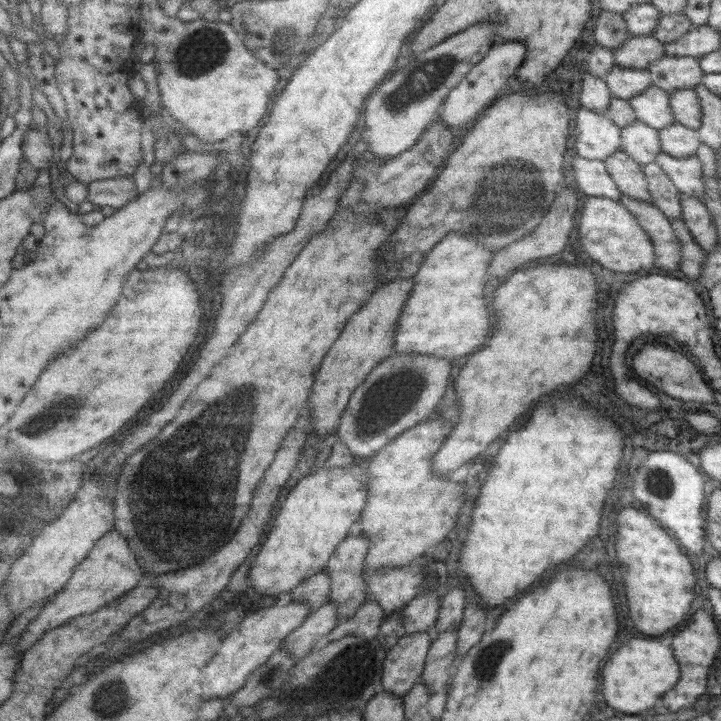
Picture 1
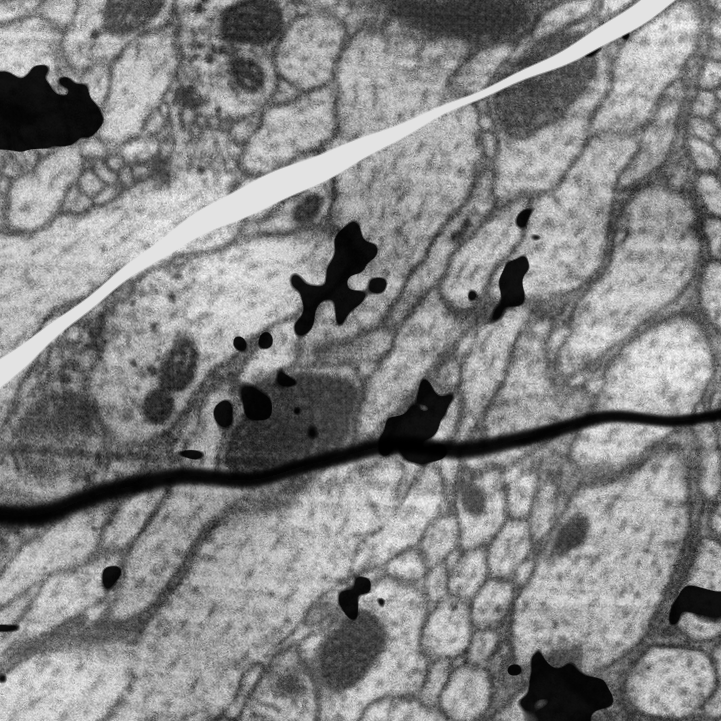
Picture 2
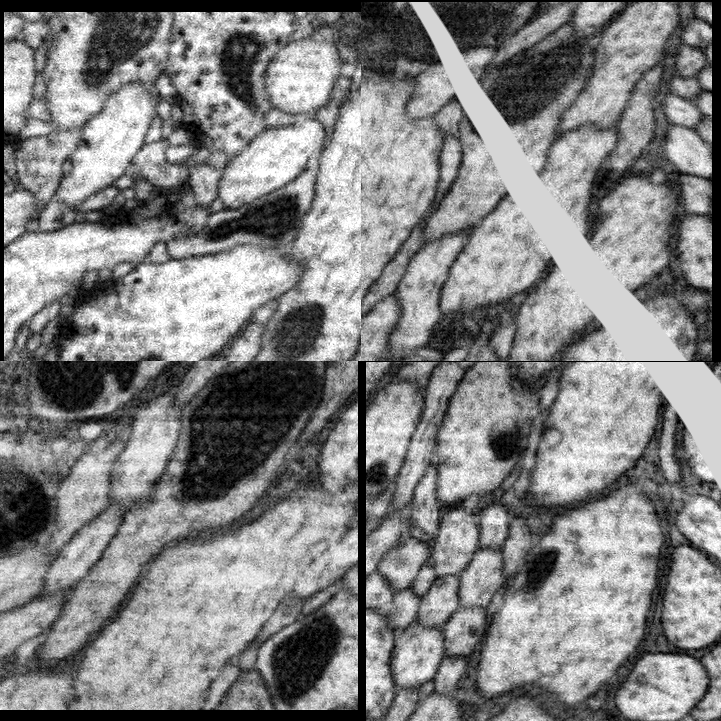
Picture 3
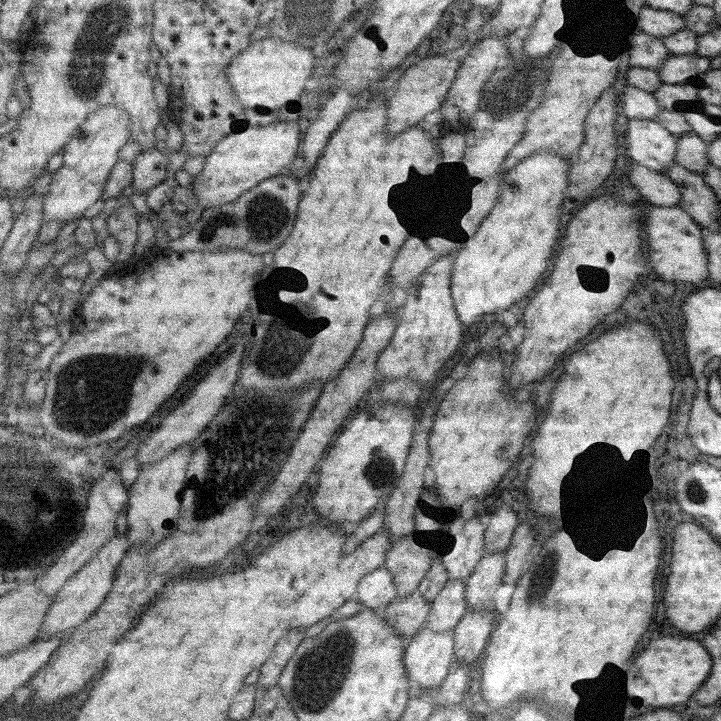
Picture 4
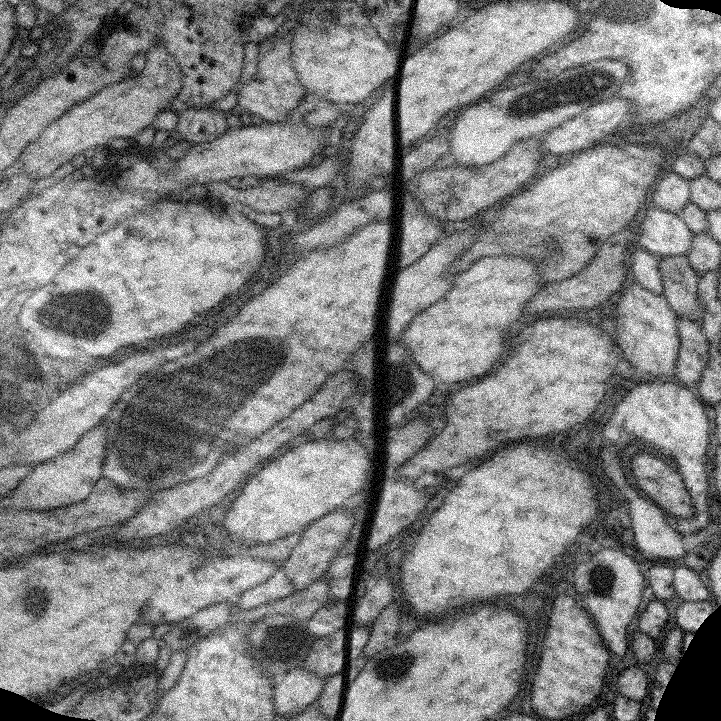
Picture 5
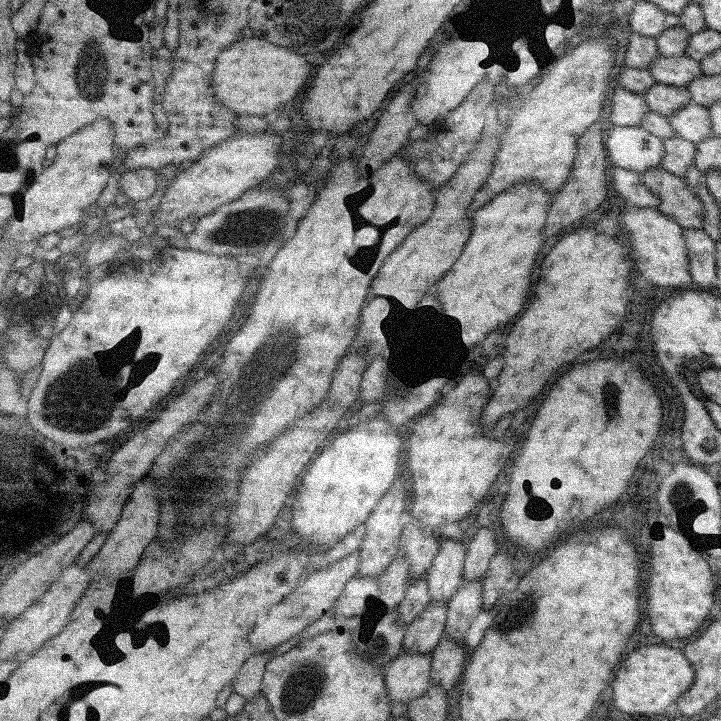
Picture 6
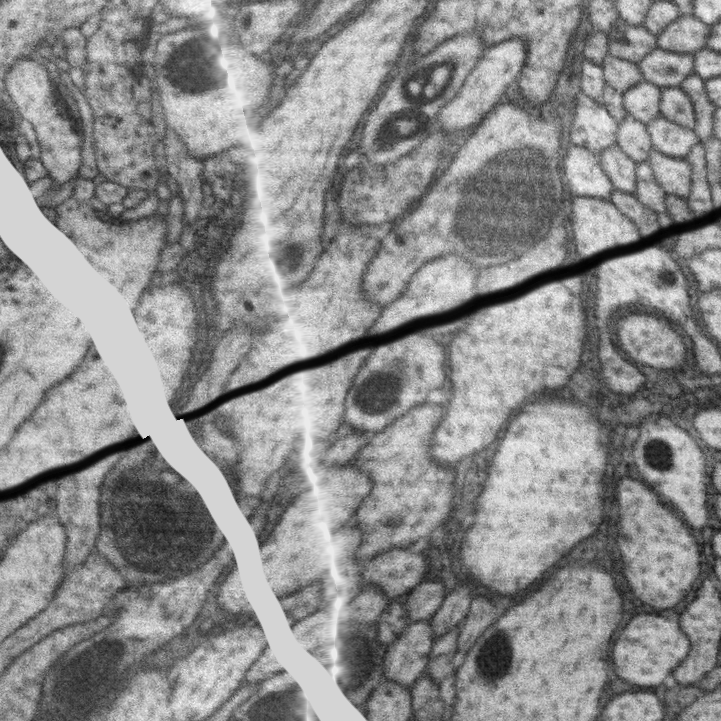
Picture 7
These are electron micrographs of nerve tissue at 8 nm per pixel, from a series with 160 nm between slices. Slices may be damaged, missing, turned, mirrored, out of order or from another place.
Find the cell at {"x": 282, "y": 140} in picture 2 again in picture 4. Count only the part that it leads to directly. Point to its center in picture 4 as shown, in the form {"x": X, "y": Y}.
{"x": 251, "y": 155}

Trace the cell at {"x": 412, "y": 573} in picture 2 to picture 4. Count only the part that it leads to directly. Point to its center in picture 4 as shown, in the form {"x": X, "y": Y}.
{"x": 376, "y": 591}

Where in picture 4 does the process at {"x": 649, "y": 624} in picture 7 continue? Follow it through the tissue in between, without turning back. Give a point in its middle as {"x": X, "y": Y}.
{"x": 672, "y": 669}

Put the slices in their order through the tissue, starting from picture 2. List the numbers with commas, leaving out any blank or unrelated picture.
2, 3, 4, 6, 5, 1, 7

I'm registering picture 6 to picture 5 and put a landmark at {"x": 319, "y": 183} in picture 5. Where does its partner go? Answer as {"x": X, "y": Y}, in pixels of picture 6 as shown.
{"x": 251, "y": 208}

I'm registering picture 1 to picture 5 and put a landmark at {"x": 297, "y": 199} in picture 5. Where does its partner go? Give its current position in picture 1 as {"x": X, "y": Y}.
{"x": 236, "y": 230}

